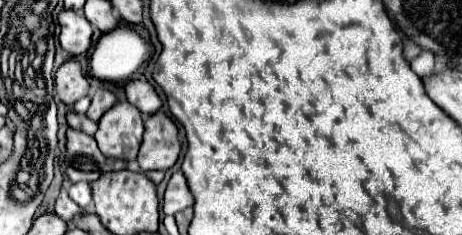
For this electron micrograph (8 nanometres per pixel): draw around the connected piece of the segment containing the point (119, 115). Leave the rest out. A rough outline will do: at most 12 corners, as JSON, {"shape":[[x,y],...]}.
{"shape":[[115,103],[95,133],[105,157],[133,161],[141,111]]}

